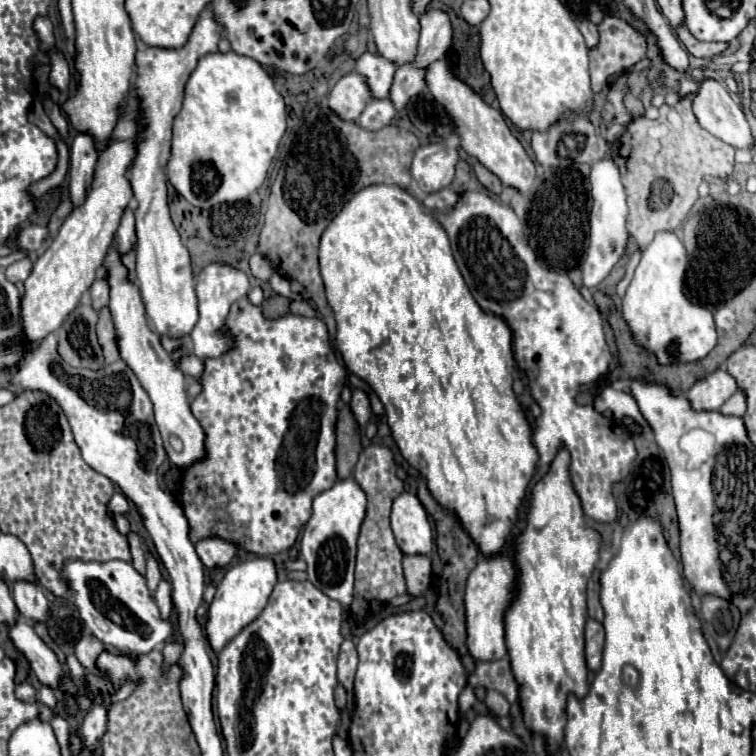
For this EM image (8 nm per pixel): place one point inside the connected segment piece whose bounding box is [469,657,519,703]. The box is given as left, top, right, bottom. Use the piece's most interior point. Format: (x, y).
(497, 675)

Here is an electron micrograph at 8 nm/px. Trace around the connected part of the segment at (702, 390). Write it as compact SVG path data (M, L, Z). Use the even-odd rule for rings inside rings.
M717 369L699 379L687 391L687 399L695 409L719 409L737 389L737 381L725 369Z

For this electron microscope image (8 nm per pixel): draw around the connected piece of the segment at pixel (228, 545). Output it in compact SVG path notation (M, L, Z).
M209 537L209 539L199 539L197 541L197 555L205 563L207 569L217 571L231 563L231 559L237 553L237 545L231 541L219 539L219 537Z

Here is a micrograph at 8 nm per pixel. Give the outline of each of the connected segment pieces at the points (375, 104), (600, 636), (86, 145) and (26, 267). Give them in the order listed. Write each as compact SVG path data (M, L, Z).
M371 99L371 103L365 107L363 115L359 117L361 127L369 129L369 131L379 131L385 125L389 125L397 115L397 109L393 105L393 101L387 99Z
M587 619L587 625L585 625L585 655L587 655L589 671L599 671L601 669L603 643L605 643L603 625L595 619Z
M79 131L71 143L71 163L69 163L69 193L73 205L87 195L87 187L91 185L91 175L95 171L95 159L99 157L97 143L89 133Z
M23 259L23 261L17 261L17 263L9 265L9 267L5 269L5 275L7 275L7 279L9 279L11 283L17 283L17 281L25 281L25 279L29 277L31 269L33 269L33 261Z

